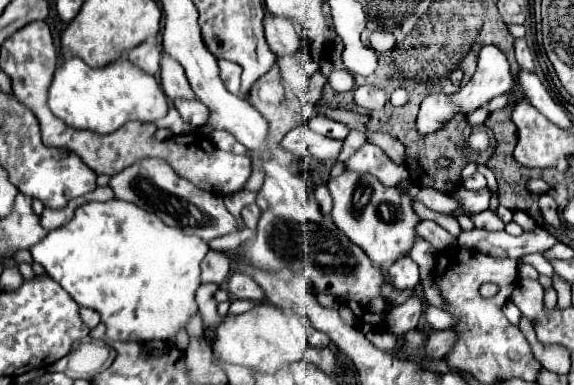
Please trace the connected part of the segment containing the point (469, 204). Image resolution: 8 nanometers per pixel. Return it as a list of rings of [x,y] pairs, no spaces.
[[[485,188],[485,190],[479,190],[479,192],[475,192],[475,194],[455,192],[455,198],[459,198],[459,202],[461,202],[465,214],[477,214],[477,212],[483,212],[483,210],[489,208],[491,190]]]

